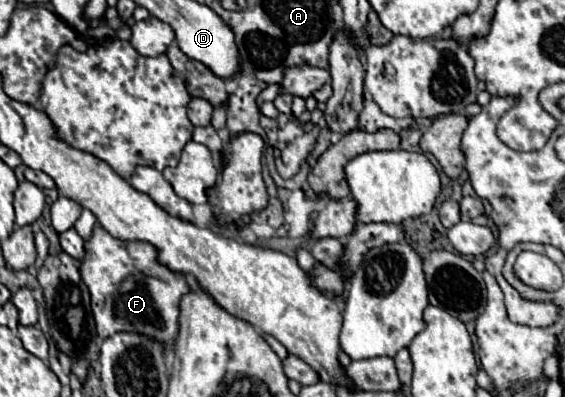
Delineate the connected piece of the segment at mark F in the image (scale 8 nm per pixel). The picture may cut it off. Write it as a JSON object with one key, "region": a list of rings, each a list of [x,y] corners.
{"region":[[[99,223],[93,237],[85,241],[85,259],[81,277],[91,293],[91,309],[97,335],[101,339],[113,333],[139,333],[169,349],[179,333],[179,301],[189,293],[185,277],[157,263],[155,247],[149,243],[127,243],[111,237]]]}

